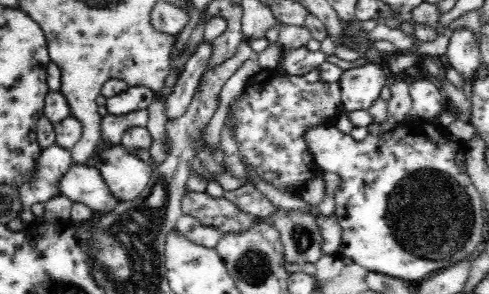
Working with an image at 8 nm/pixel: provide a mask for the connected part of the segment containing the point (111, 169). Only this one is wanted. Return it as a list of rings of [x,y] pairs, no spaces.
[[[122,144],[112,145],[96,158],[97,170],[120,203],[141,195],[153,174],[148,163],[129,154],[124,147]]]

